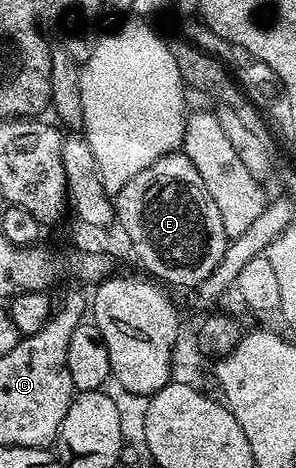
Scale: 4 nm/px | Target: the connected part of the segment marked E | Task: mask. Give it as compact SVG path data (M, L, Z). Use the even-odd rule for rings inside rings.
M184 153L165 155L159 162L135 173L135 177L131 177L131 181L119 189L115 197L115 208L116 222L121 222L121 231L129 238L138 261L150 271L148 274L154 280L162 284L174 283L177 287L196 288L219 265L225 253L227 236L223 218L219 215L219 206L215 205L195 165Z

